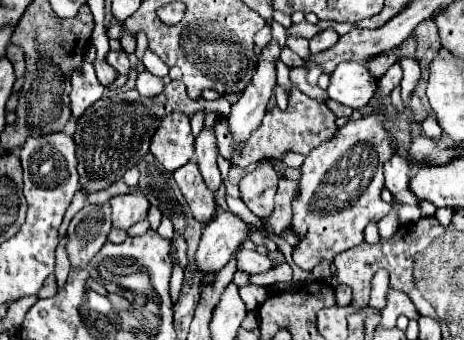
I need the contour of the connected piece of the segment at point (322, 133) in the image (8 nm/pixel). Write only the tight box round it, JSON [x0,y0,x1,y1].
[215,89,339,167]

